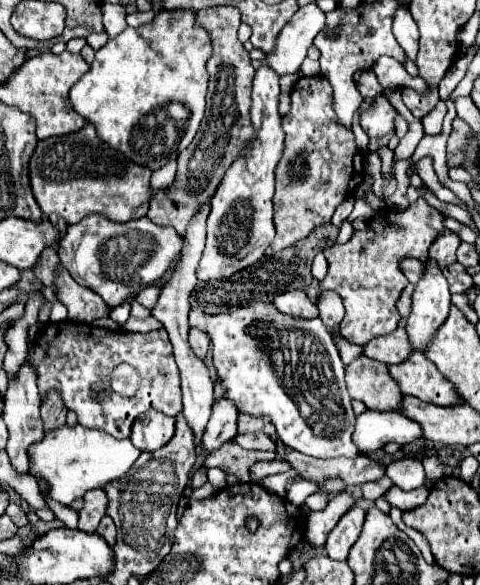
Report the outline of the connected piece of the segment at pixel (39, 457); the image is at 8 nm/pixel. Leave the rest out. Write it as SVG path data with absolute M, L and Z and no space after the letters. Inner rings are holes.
M81 425L61 427L57 431L45 433L45 439L31 447L31 475L41 475L51 483L51 499L59 503L71 503L85 495L89 489L103 487L111 479L127 473L137 461L141 451L129 441L111 439L111 435Z

